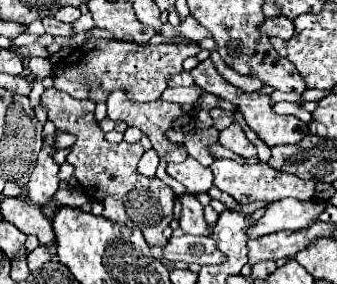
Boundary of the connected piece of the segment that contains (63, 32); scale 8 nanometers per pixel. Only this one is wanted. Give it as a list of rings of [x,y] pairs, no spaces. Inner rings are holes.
[[[46,17],[44,21],[44,29],[47,33],[50,33],[54,36],[67,36],[71,35],[72,24],[66,24],[54,19],[54,17]]]

